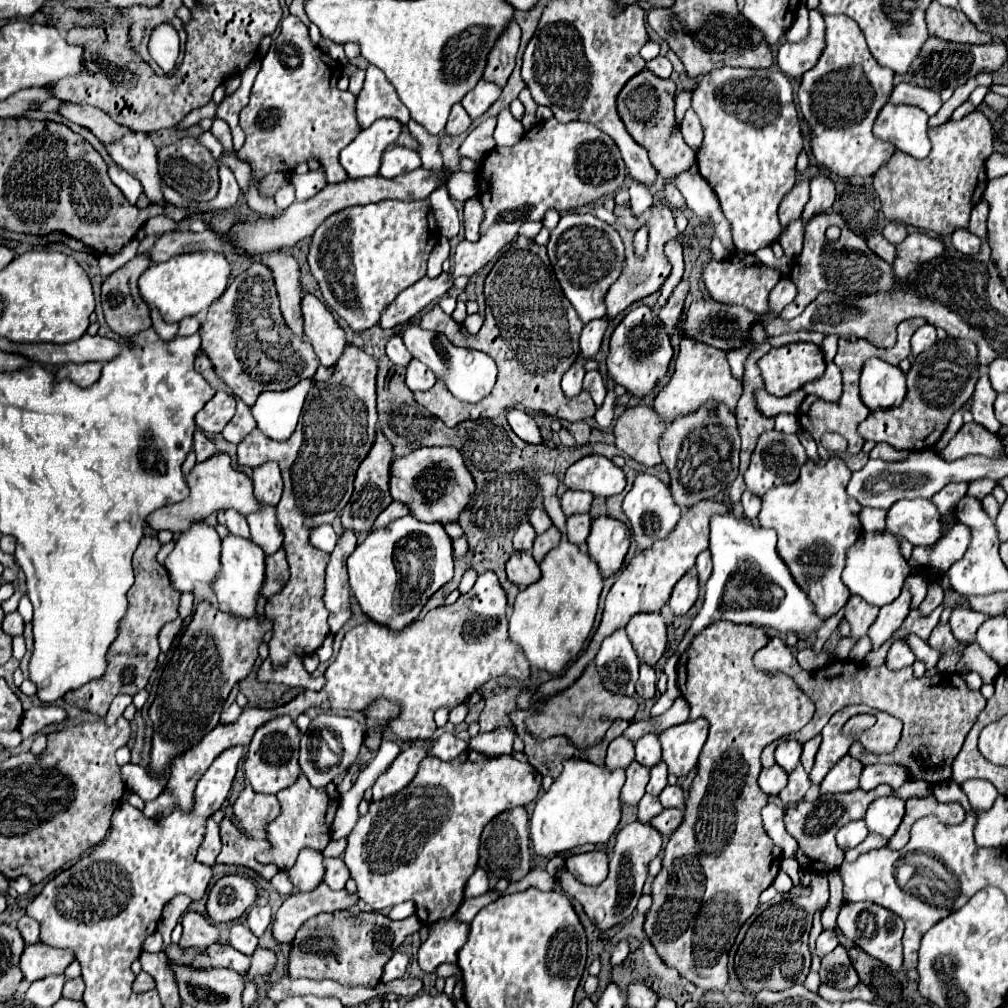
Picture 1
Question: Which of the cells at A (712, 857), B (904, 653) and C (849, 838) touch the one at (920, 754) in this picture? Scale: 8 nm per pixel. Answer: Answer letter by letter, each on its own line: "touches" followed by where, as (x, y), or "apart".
A: touches (790, 677)
B: touches (899, 669)
C: apart

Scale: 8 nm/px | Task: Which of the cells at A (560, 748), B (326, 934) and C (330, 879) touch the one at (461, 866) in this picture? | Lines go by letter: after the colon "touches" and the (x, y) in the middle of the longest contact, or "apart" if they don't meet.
A: touches (534, 768)
B: touches (418, 918)
C: touches (345, 866)

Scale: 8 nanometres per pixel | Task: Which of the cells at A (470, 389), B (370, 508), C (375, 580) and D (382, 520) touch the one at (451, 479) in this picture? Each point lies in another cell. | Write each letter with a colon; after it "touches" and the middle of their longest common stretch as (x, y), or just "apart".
A: apart
B: touches (388, 480)
C: touches (424, 521)
D: touches (403, 504)

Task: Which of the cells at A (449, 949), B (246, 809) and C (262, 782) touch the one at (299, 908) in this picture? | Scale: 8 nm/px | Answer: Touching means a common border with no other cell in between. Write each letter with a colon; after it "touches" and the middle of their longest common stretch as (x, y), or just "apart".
A: apart
B: apart
C: apart

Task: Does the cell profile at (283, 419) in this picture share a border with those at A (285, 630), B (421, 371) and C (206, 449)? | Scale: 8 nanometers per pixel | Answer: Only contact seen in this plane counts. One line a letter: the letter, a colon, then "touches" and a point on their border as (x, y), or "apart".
A: touches (296, 424)
B: apart
C: apart

